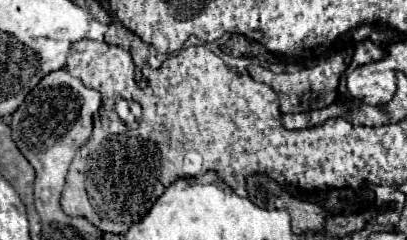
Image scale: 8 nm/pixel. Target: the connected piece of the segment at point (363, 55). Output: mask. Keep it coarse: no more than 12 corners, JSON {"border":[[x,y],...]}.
{"border":[[371,41],[357,43],[351,65],[345,75],[355,67],[373,61],[371,55],[383,55],[383,49]]}

